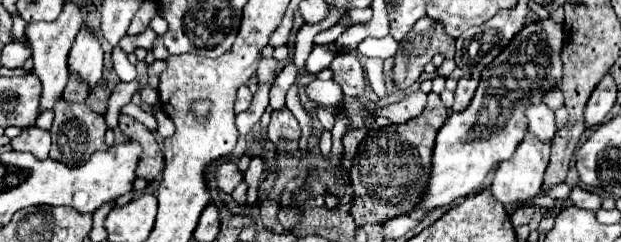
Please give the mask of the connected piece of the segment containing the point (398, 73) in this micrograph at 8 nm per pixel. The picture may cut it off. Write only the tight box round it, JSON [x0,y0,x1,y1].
[393,18,455,90]

